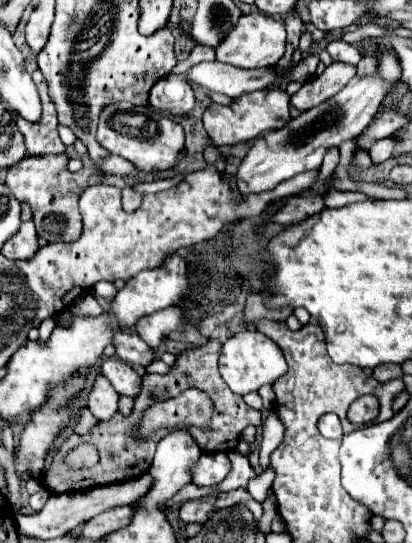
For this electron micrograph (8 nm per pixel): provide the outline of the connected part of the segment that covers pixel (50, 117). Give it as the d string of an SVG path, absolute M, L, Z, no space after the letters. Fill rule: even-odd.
M39 71L33 73L33 81L37 85L39 97L41 97L41 121L39 123L29 123L25 119L17 119L17 127L21 129L27 145L27 155L57 155L65 153L65 145L61 143L57 135L57 113L53 107L53 101L47 95L47 85L45 79Z

